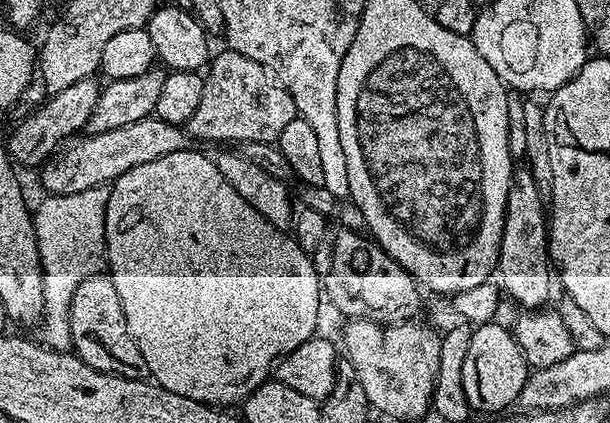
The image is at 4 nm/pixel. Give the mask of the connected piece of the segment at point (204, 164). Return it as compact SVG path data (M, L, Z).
M183 149L170 155L162 155L162 159L154 159L154 163L130 167L130 171L111 182L104 216L106 269L114 287L118 287L118 299L122 299L122 311L126 311L126 327L130 327L130 335L134 335L134 343L138 343L142 359L146 359L148 377L166 391L174 391L174 395L186 395L186 399L194 399L203 405L239 406L255 389L273 376L277 361L294 351L294 347L306 343L317 332L320 297L322 301L322 277L317 273L310 254L299 245L295 236L262 219L262 215L258 215L258 211L254 211L254 207L250 207L250 203L246 203L246 199L242 199L242 195L238 195L238 191L234 191L230 183L226 183L215 160L196 152Z

